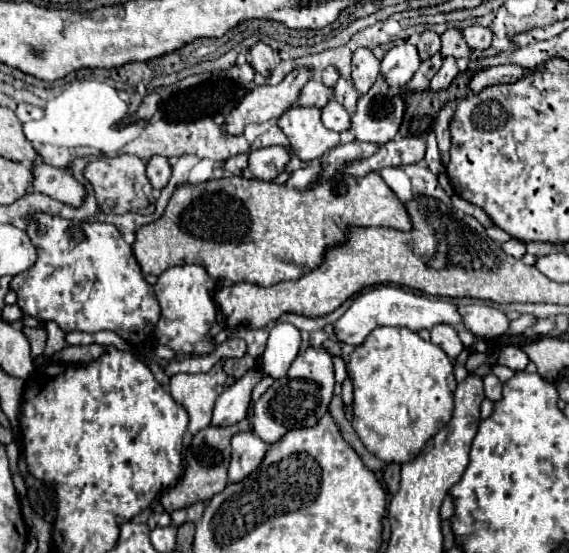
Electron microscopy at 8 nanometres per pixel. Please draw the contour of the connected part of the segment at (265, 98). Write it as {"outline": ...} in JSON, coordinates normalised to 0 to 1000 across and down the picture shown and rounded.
{"outline":[[[525,119],[515,130],[508,130],[497,148],[483,156],[452,156],[402,206],[395,235],[402,235],[402,242],[424,242],[427,231],[441,221],[466,221],[476,213],[490,213],[511,188],[522,184],[533,156],[547,141],[550,130],[543,123]]]}

